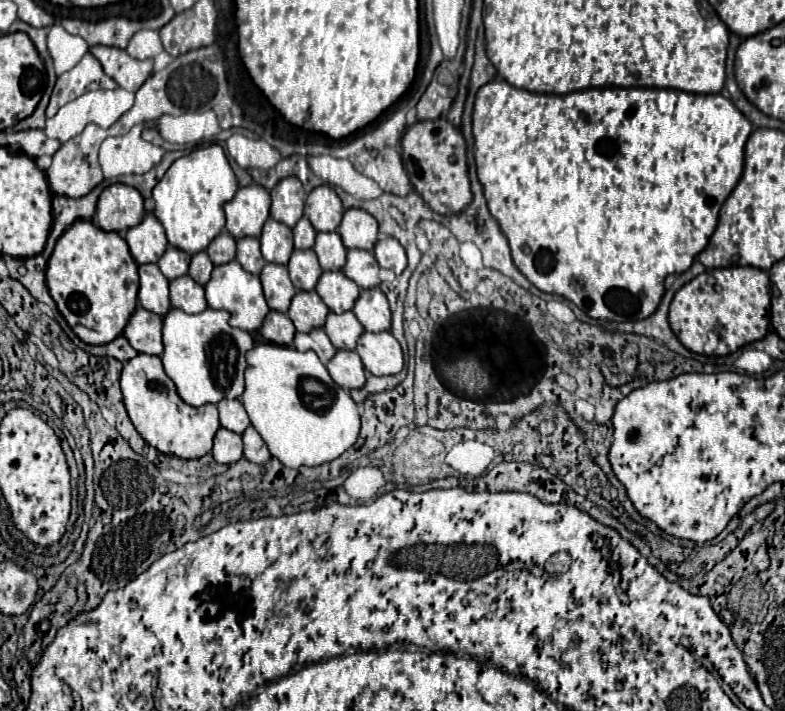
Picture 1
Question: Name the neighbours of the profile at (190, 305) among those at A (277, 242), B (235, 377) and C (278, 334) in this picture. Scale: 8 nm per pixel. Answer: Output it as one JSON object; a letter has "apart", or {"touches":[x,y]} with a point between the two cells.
{"A":"apart","B":{"touches":[190,313]},"C":"apart"}

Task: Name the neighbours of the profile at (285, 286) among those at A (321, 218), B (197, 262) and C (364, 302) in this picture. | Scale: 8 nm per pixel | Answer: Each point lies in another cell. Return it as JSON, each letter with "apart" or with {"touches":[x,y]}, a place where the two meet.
{"A":"apart","B":"apart","C":"apart"}

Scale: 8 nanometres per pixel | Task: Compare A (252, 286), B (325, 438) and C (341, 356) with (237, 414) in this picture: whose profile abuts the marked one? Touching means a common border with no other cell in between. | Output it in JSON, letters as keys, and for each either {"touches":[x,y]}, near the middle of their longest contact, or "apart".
{"A":"apart","B":{"touches":[245,410]},"C":"apart"}

